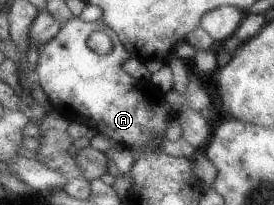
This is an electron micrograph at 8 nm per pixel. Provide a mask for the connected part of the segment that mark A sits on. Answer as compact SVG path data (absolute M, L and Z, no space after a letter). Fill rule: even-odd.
M73 16L60 27L50 42L38 45L31 56L36 61L34 73L47 102L51 109L68 121L89 126L114 143L127 146L140 146L155 134L158 138L164 137L164 131L175 115L166 103L166 99L172 95L162 96L150 82L136 80L123 71L122 63L131 56L114 31L102 21L86 23ZM92 31L103 32L110 38L110 53L98 55L86 45L86 39Z

